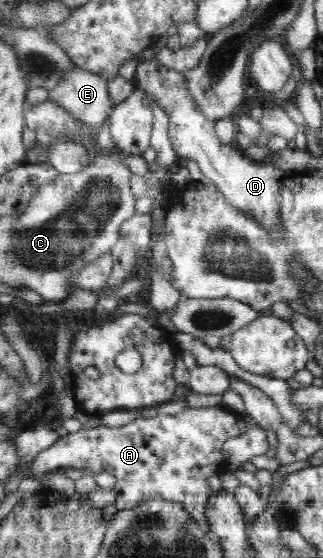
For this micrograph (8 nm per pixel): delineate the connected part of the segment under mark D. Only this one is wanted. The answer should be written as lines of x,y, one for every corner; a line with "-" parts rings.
159,60
140,62
137,65
133,82
137,89
143,90
146,93
146,96
154,98
158,104
158,108
168,115
170,141
177,155
196,161
202,173
210,179
210,183
217,186
225,195
225,200
229,201
236,209
249,215
250,218
256,220
258,224
262,224
262,226
264,226
266,230
270,230
270,232
272,230
279,230
279,223
281,222
279,191
281,190
282,181
290,176
290,174
275,165
258,163
251,160
244,156
242,152
236,150
236,148
232,148
230,144
222,143
222,140
215,132
215,121
206,119
206,116
204,116
204,113
198,108
195,100
191,98
191,94
187,89
186,80
184,80
181,72
168,69
168,67
162,65

